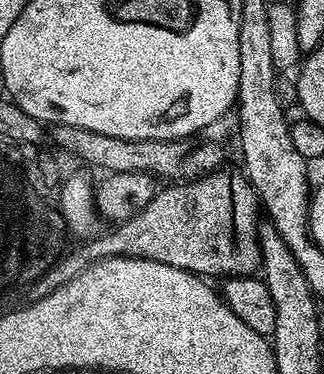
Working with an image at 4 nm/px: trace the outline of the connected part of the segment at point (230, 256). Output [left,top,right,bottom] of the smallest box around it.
[31,169,260,300]

